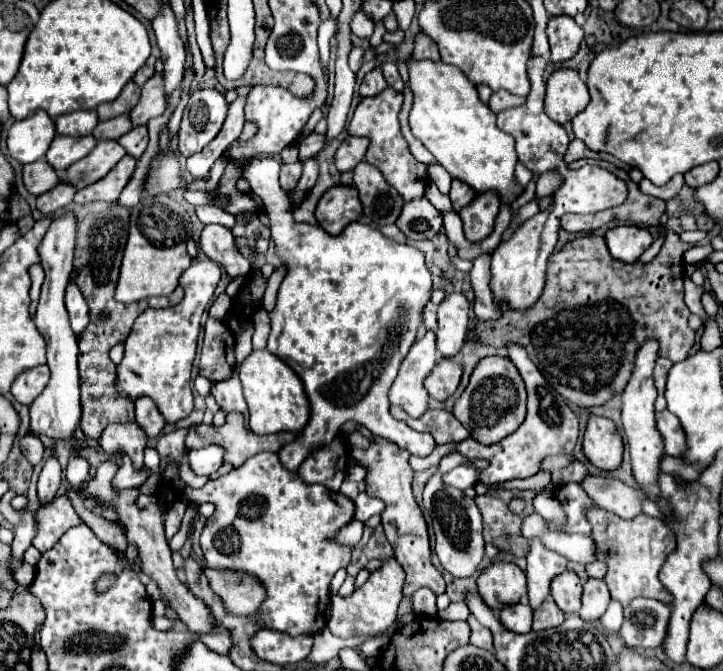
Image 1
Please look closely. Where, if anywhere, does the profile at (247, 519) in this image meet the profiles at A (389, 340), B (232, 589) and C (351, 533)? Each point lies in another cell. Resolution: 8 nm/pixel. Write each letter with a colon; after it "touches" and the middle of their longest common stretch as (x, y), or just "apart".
A: touches (281, 464)
B: touches (261, 586)
C: touches (336, 534)

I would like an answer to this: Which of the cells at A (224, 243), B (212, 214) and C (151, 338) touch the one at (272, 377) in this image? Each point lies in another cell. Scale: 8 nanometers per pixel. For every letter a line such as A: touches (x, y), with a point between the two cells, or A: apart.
A: apart
B: apart
C: apart

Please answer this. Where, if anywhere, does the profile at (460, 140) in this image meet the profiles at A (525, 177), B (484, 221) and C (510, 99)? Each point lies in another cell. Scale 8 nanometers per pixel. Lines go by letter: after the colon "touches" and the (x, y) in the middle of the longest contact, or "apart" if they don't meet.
A: touches (513, 177)
B: touches (495, 190)
C: touches (491, 109)

